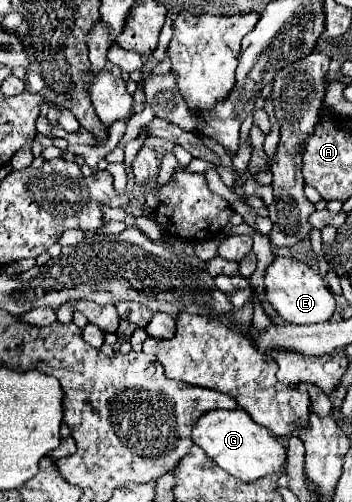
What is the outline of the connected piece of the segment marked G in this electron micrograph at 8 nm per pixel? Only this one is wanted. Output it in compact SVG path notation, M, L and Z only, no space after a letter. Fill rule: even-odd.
M212 410L206 412L192 430L192 440L198 444L222 470L242 482L254 482L274 472L284 470L286 448L266 428L256 424L244 410Z

